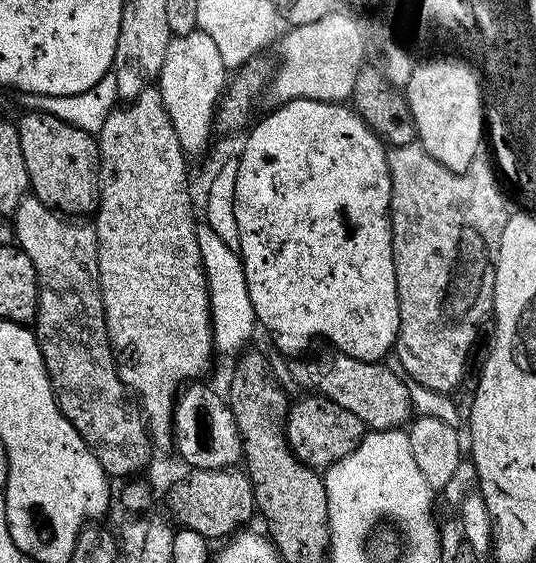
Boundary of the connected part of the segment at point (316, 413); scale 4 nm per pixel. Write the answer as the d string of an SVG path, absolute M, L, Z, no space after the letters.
M321 396L302 398L286 411L286 442L298 455L298 460L305 466L329 468L334 462L340 462L357 448L366 437L368 428L360 416L352 416L348 408L340 408L332 400Z

